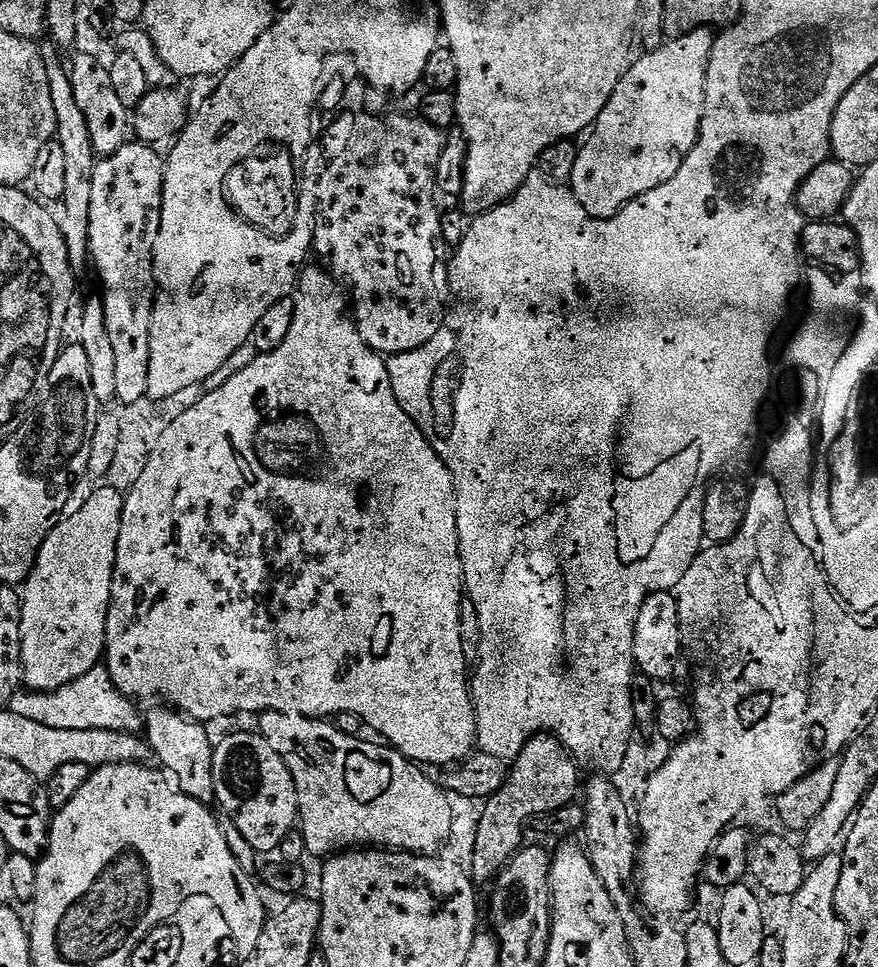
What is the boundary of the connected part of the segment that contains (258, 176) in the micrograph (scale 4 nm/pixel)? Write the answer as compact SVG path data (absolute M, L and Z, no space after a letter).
M282 155L266 161L255 159L249 164L240 163L227 176L225 195L232 207L244 220L267 232L268 235L287 236L290 230L299 223L298 202L300 202L300 195L294 190L293 172L288 156Z

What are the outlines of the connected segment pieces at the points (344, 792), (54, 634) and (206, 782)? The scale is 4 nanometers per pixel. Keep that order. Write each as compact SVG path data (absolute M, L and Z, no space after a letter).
M261 712L258 720L259 732L283 756L296 783L296 797L300 803L298 824L305 836L307 851L312 856L324 858L353 846L436 854L451 838L453 797L437 781L436 785L421 765L411 763L395 748L359 740L344 734L327 719L303 716L297 712Z
M100 488L73 516L65 515L46 538L36 565L22 588L22 662L24 684L33 693L52 692L97 667L104 656L108 607L112 601L112 575L124 496L116 488Z
M160 706L149 720L147 717L146 739L153 750L155 759L157 761L160 759L165 764L163 767L169 773L172 771L176 775L175 783L181 792L196 800L212 802L216 798L216 787L212 777L214 740L208 737L208 732L204 728L207 727L203 723L193 720L183 712L171 706Z

